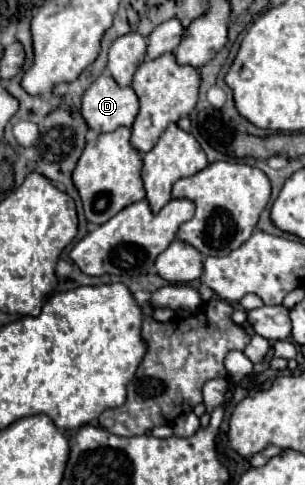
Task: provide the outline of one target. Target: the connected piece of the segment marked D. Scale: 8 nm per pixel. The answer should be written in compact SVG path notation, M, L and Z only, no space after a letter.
M99 75L81 101L81 115L95 133L131 127L137 113L139 101L135 91L131 87L115 85L111 75Z

